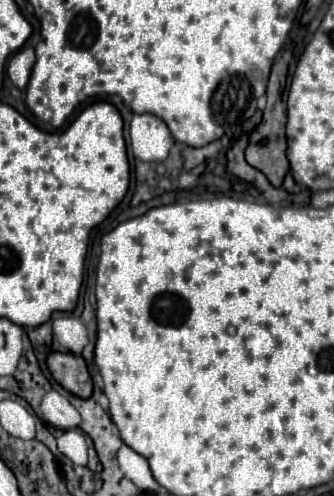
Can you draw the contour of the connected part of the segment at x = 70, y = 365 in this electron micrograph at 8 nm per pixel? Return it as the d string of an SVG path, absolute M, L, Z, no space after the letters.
M52 351L46 359L46 365L52 377L72 395L82 397L82 399L92 395L92 379L80 355Z

